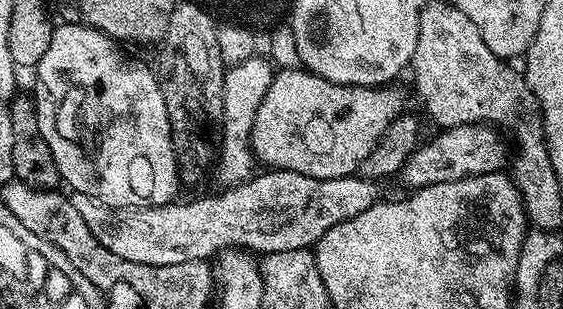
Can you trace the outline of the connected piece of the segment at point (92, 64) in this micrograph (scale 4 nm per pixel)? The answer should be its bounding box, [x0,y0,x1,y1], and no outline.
[33,23,181,208]

